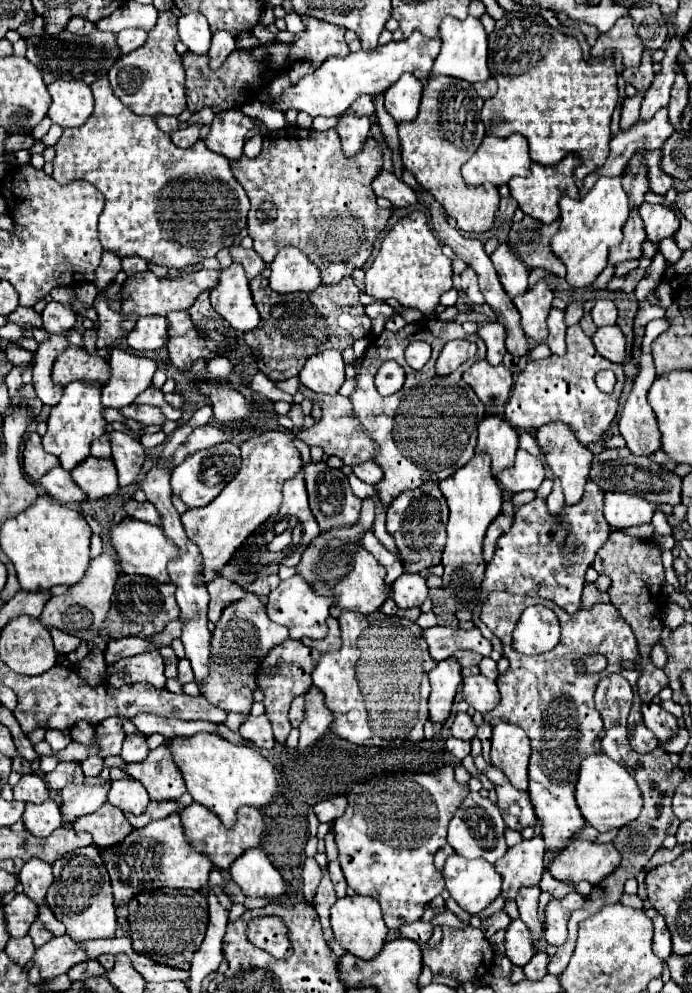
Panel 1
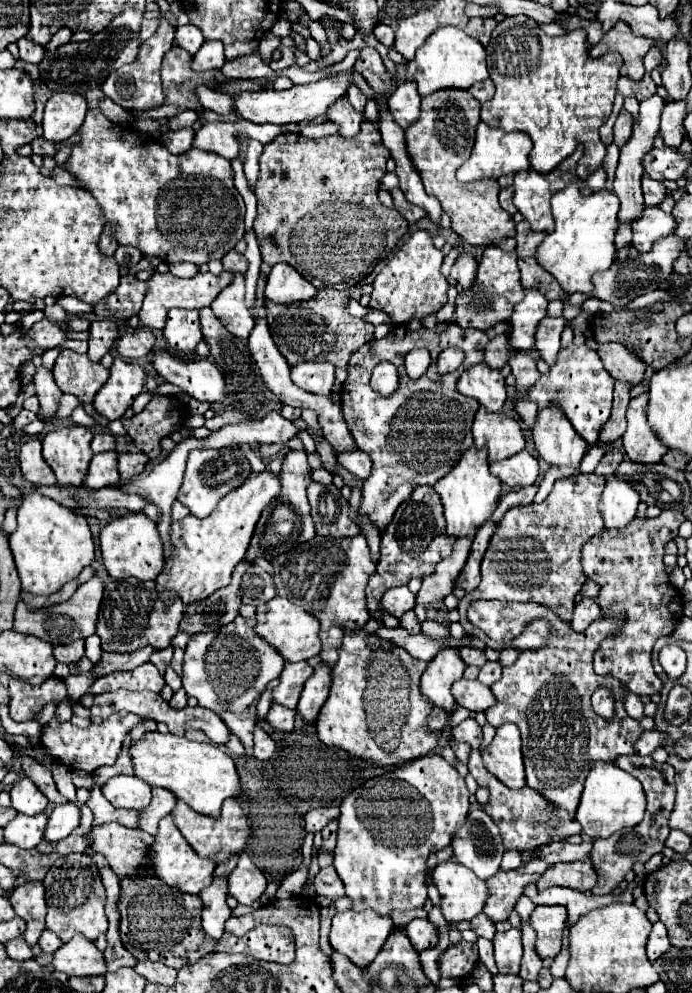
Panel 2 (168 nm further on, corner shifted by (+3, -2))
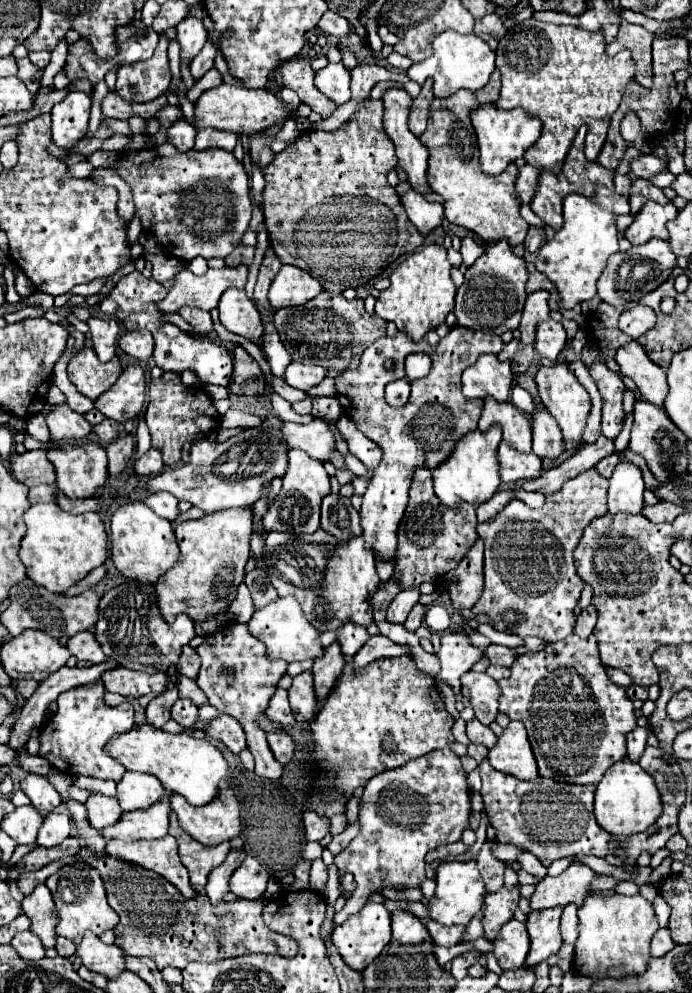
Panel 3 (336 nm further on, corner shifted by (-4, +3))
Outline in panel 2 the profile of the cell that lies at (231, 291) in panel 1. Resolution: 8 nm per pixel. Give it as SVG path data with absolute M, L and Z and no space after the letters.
M235 274L233 282L225 290L221 290L221 294L211 304L213 314L237 338L247 338L255 326L255 320L251 318L243 298L245 298L245 278L243 274Z

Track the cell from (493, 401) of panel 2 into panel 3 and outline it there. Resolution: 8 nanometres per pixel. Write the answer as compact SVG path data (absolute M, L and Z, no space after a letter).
M480 355L474 365L462 373L462 393L468 399L484 399L492 395L496 401L506 401L512 391L510 362L498 361L496 355Z

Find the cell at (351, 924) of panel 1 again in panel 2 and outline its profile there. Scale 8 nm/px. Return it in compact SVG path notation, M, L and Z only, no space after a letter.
M345 910L333 916L329 942L333 950L345 954L351 962L365 968L375 960L385 940L393 930L389 916L379 916L373 910Z

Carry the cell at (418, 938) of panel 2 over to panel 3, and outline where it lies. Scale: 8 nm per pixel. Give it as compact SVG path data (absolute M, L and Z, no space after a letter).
M432 919L426 921L426 929L428 933L432 935L434 943L436 945L442 945L442 947L452 947L452 945L458 945L464 937L464 931L466 927L464 925L456 925L456 927L446 927L446 925L440 925Z

